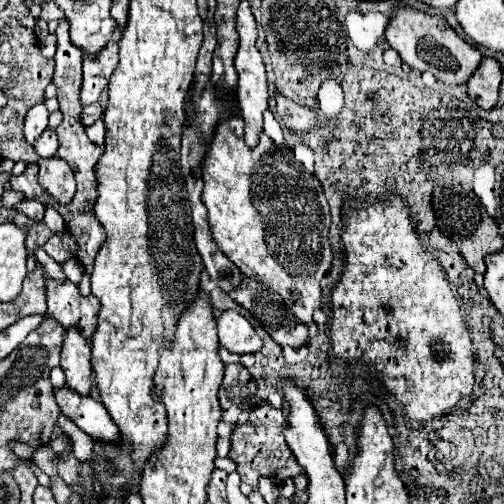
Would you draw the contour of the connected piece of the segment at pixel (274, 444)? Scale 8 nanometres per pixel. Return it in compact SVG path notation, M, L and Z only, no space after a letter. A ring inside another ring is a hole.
M264 402L256 406L246 420L240 420L232 430L232 448L228 452L228 458L236 462L236 470L242 478L242 492L248 496L250 492L258 490L258 478L266 476L274 486L280 486L284 478L292 478L302 474L302 468L298 468L294 454L290 452L288 444L284 442L284 428L286 428L286 416L280 408L274 408L272 404Z

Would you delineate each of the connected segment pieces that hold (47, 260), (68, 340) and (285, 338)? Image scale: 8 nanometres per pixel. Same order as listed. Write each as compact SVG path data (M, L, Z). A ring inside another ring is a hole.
M36 248L36 250L34 250L34 254L36 254L36 260L42 264L44 272L46 272L50 278L66 280L66 276L62 274L62 266L60 266L52 256L48 256L48 254L44 252L44 248Z
M76 326L66 328L66 336L62 342L60 354L60 368L66 374L66 386L74 388L78 394L88 396L90 392L90 344L82 336Z
M242 276L240 286L230 290L228 296L246 308L276 344L298 348L308 340L308 326L298 322L292 312L288 312L282 296L268 290L258 280Z

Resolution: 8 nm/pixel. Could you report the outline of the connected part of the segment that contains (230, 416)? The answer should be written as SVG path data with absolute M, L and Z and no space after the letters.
M240 362L226 364L218 400L222 408L222 420L228 424L236 424L244 414L250 412L250 408L254 408L256 382Z

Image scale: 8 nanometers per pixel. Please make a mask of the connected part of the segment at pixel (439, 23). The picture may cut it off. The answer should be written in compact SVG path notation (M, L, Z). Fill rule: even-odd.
M408 4L398 6L396 14L392 16L386 28L384 38L394 50L398 50L402 62L406 62L412 70L418 70L418 72L428 70L436 76L436 80L444 84L464 84L464 80L474 74L474 70L482 60L480 50L464 42L444 20L444 16L432 16Z

